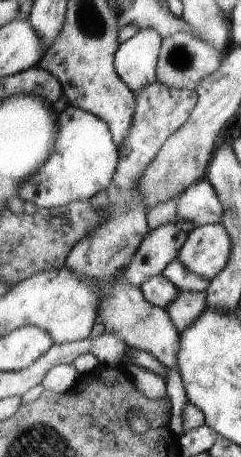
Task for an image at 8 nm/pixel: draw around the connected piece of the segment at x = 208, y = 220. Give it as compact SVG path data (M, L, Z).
M206 179L191 185L179 197L177 215L180 220L198 225L222 223L223 205L215 187Z

